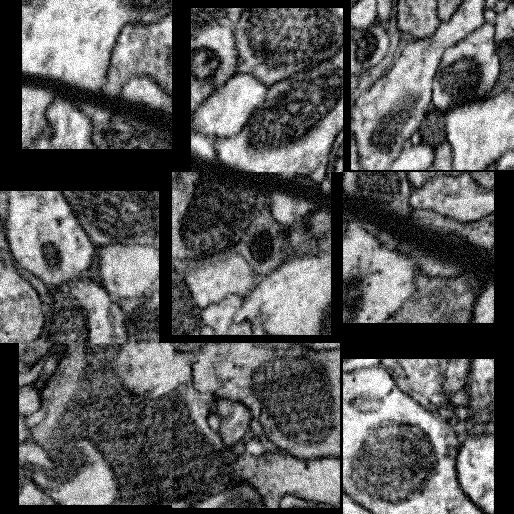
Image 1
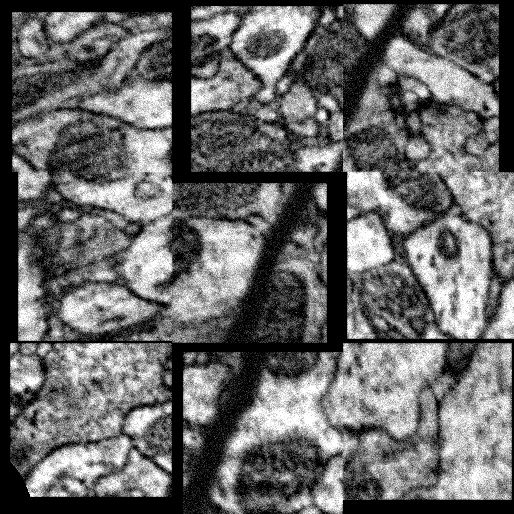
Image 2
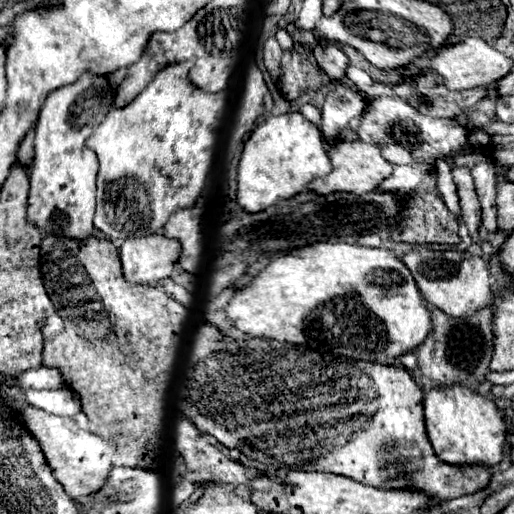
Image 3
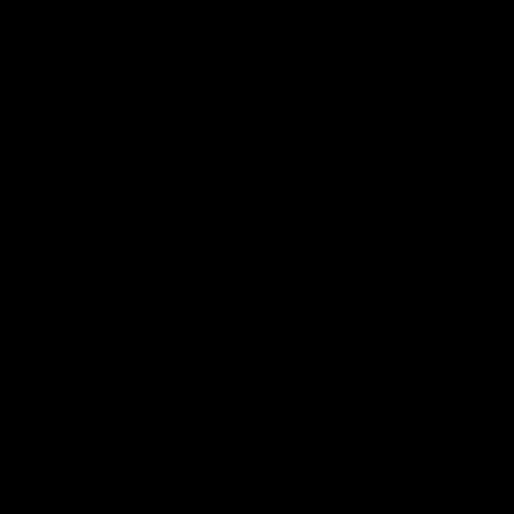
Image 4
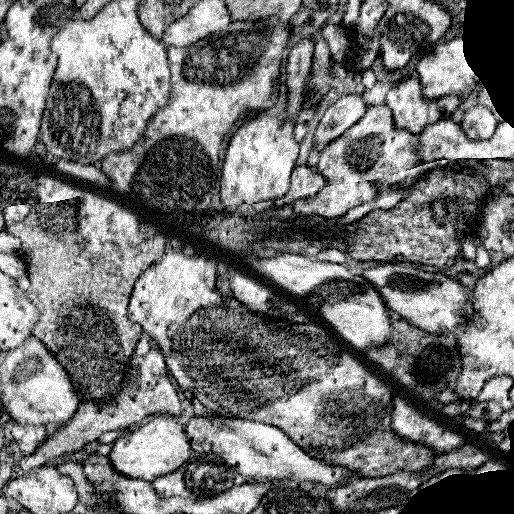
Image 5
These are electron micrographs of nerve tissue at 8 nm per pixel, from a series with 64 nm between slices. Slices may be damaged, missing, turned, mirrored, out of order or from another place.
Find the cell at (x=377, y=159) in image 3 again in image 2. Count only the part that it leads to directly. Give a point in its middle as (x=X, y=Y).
(x=192, y=397)

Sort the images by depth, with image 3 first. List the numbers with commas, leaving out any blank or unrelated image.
3, 5, 2, 1

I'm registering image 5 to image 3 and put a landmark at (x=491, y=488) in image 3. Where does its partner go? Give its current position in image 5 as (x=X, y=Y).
(x=438, y=467)

